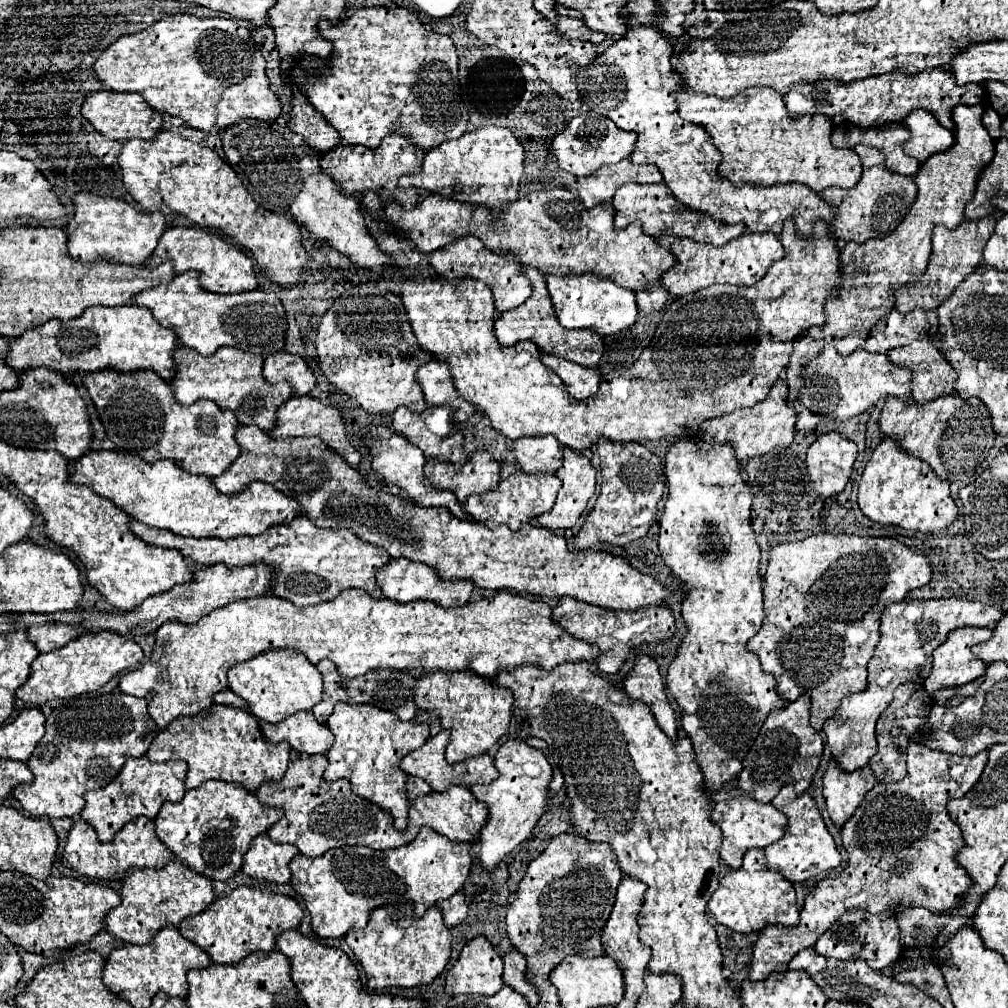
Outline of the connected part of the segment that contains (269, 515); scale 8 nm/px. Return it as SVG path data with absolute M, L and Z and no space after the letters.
M90 451L76 463L70 463L74 483L84 483L98 495L110 499L130 517L150 527L162 527L176 535L232 539L242 535L260 535L270 525L288 525L302 511L296 499L284 497L272 485L250 483L244 491L222 495L206 475L192 475L172 459L148 463L138 455L120 455L116 451Z

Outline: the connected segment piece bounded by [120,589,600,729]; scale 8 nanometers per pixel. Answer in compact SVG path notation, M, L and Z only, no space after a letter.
M346 589L336 599L298 607L292 601L286 601L276 595L260 595L252 599L240 599L220 609L214 609L206 617L202 617L194 625L186 625L180 621L168 621L156 631L156 645L152 657L140 669L128 671L120 679L120 689L126 695L144 697L148 701L148 713L158 725L158 729L168 727L178 717L194 717L202 709L212 707L212 699L218 691L228 689L226 673L236 663L252 659L254 655L268 649L290 649L306 655L310 663L318 663L320 659L330 659L336 663L338 673L342 677L360 677L368 671L376 669L442 669L442 671L458 671L472 669L474 673L494 679L500 671L510 671L520 665L536 665L544 671L552 671L562 663L572 661L596 661L598 647L574 639L568 631L560 627L560 623L552 617L552 609L542 601L532 601L522 595L512 593L496 593L494 597L470 601L460 607L440 607L430 601L412 601L398 603L390 599L372 599L362 589Z

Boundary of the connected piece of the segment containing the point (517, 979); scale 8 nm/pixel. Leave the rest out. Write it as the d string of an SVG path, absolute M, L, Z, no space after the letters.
M510 951L508 955L504 955L504 983L522 993L528 999L530 1007L538 1005L538 989L526 977L526 959L522 953Z

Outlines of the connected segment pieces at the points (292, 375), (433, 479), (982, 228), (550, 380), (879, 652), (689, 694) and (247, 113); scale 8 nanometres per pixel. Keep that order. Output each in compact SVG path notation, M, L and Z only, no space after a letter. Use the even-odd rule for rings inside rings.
M274 353L264 361L264 377L268 383L288 381L294 387L294 395L308 395L316 383L312 369L300 355Z
M476 449L464 465L428 459L424 465L424 475L430 487L454 491L458 501L464 503L472 493L484 493L498 487L500 463L488 449Z
M992 215L970 221L964 219L956 229L946 229L938 225L932 231L932 253L930 253L930 263L924 273L916 275L908 285L902 285L900 289L894 291L896 297L896 307L908 313L910 309L922 307L922 309L936 309L952 291L954 287L964 281L966 273L976 269L982 263L982 251L986 241L990 239L990 233L994 231L996 219Z
M786 219L780 233L780 243L786 251L784 259L770 265L768 273L752 287L710 285L692 295L674 299L668 311L664 311L652 341L642 351L640 359L622 375L604 375L598 393L584 401L572 399L560 377L540 363L538 347L534 343L522 341L514 347L502 347L496 341L494 319L488 317L490 313L496 313L496 307L492 291L484 281L462 277L452 283L444 277L412 277L402 281L400 297L420 347L430 351L436 359L450 363L454 387L458 393L466 401L480 407L490 419L492 427L508 439L554 435L562 445L582 451L594 445L600 435L620 443L646 439L658 441L662 437L690 437L690 429L698 431L700 423L708 417L718 417L738 407L752 407L760 403L764 399L764 367L786 367L794 339L802 337L806 329L826 321L822 313L824 301L832 295L840 281L840 253L836 249L836 239L822 221L814 223L814 233L810 237L798 237L794 219Z
M956 597L926 599L926 601L904 599L888 605L882 613L880 643L876 645L876 651L868 661L868 689L864 693L846 697L840 705L840 715L822 727L836 765L846 773L858 771L864 765L868 765L870 757L876 753L876 737L874 737L876 719L890 705L894 689L902 683L926 681L932 667L932 651L946 641L950 631L958 627L992 627L1002 617L1004 611L996 607Z
M678 439L666 453L664 473L668 479L668 499L660 519L658 547L664 563L688 589L688 599L682 601L682 619L688 627L688 635L678 649L678 657L668 667L666 685L682 711L682 729L690 737L696 763L704 773L706 795L712 797L726 781L734 779L744 769L744 757L768 713L784 707L774 677L766 675L758 657L746 649L748 639L760 631L764 619L762 579L758 575L760 549L750 523L754 495L740 475L740 463L730 443Z
M166 15L144 31L122 35L114 41L94 63L94 71L104 87L112 91L140 93L144 101L160 113L182 117L186 125L202 129L208 133L218 133L220 129L252 117L260 121L274 121L282 113L278 97L268 87L268 77L264 73L266 61L260 47L250 35L250 29L242 27L234 19L200 19L196 15Z

